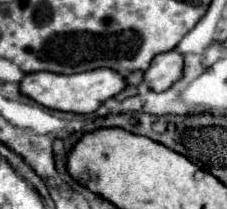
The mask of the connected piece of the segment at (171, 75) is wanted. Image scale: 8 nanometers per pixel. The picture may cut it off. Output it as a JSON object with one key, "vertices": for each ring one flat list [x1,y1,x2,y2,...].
{"vertices":[[171,49,167,53,161,53,145,71,145,83,149,83,153,91,165,91,183,77,183,65,185,61,179,51]]}

